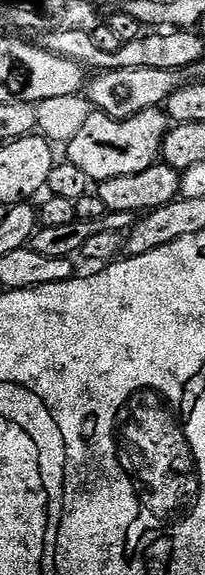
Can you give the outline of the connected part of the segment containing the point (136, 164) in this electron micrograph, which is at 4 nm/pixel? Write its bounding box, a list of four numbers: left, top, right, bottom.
[65,108,169,182]

